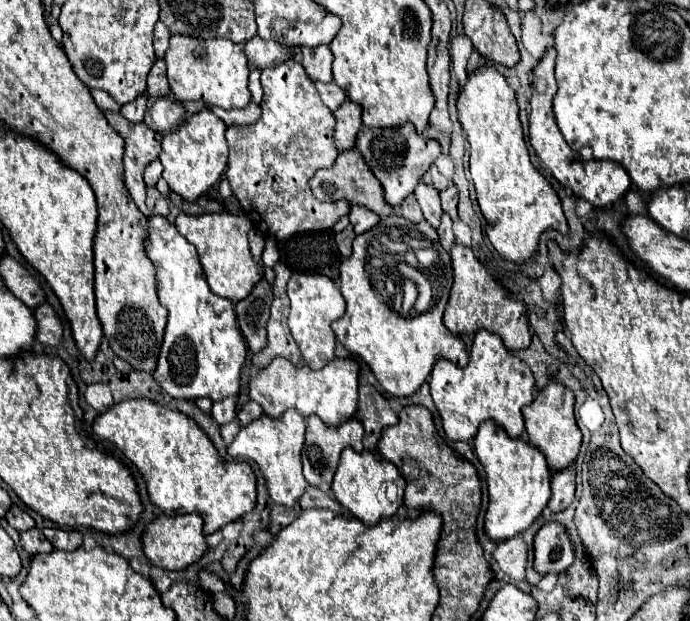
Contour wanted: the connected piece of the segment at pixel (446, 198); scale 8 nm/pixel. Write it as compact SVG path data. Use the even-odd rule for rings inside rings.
M449 186L447 190L441 192L441 206L453 220L457 220L457 188L455 186Z

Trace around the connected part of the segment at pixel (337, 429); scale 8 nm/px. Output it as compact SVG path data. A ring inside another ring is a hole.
M309 416L307 418L307 434L305 434L305 446L301 452L301 460L303 460L303 476L311 486L317 488L327 488L333 480L333 474L337 470L339 464L339 454L345 446L351 446L353 450L361 452L363 450L363 424L357 422L357 418L349 418L347 422L341 422L339 426L327 426L321 422L319 416Z

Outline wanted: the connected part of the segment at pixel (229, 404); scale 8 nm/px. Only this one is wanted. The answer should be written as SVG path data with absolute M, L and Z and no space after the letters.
M227 397L223 402L215 402L211 416L219 422L219 426L231 422L236 417L236 400L235 397Z

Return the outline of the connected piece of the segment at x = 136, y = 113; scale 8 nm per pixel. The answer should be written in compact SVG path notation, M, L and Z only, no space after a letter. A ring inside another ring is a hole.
M143 94L141 98L137 98L137 100L129 102L129 104L123 104L121 114L125 114L133 122L141 122L143 114L145 114L145 108L147 108L145 104L147 104L147 94Z

